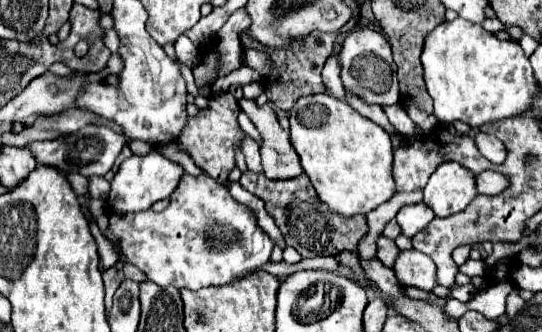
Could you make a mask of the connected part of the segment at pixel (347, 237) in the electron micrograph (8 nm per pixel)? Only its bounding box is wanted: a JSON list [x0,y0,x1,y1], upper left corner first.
[240,172,366,258]

